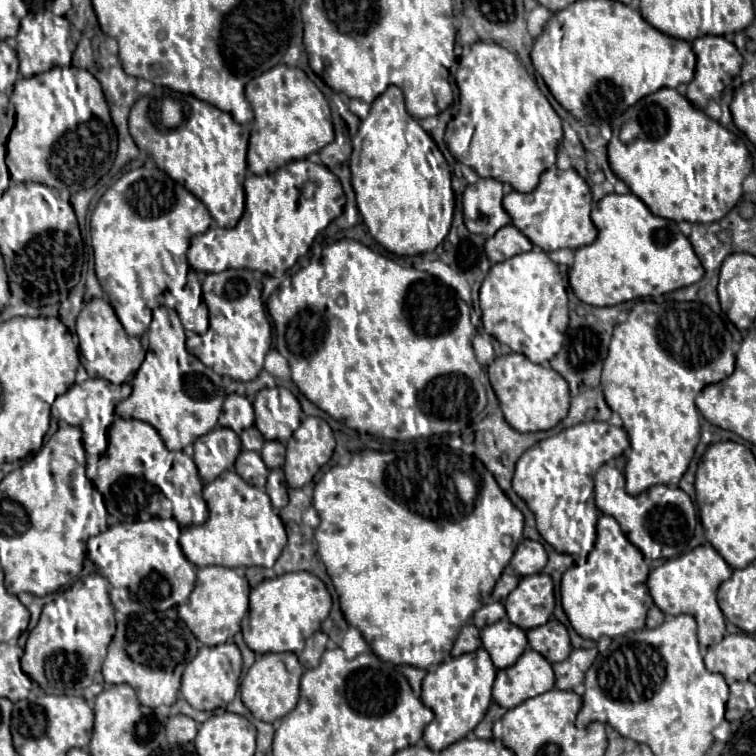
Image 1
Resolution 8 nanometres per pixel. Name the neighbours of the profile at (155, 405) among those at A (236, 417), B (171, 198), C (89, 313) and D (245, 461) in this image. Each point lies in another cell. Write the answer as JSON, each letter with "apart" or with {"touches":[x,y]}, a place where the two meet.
{"A":{"touches":[221,409]},"B":{"touches":[172,309]},"C":{"touches":[142,361]},"D":"apart"}

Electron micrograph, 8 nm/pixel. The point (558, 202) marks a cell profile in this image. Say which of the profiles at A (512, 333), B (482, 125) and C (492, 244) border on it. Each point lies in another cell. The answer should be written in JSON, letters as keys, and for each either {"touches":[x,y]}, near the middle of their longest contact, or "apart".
{"A":{"touches":[539,247]},"B":{"touches":[535,186]},"C":{"touches":[522,233]}}

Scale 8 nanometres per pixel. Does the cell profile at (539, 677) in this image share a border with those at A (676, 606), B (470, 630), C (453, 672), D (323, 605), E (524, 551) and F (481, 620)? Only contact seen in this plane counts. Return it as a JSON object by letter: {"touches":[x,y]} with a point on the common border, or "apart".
{"A":"apart","B":"apart","C":{"touches":[493,684]},"D":"apart","E":"apart","F":"apart"}

